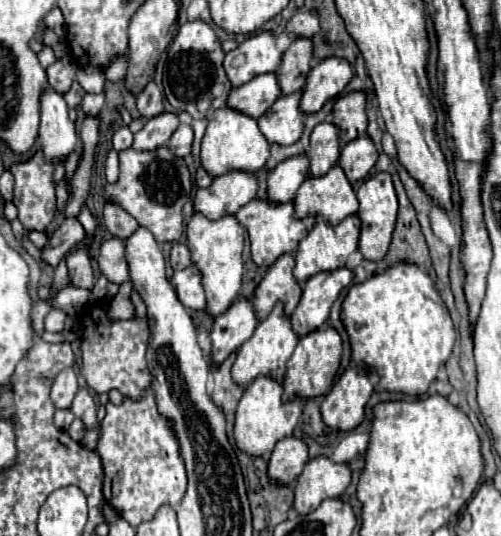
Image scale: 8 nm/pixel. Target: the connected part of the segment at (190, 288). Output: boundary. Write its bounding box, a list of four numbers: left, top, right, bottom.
[169,267,205,311]

